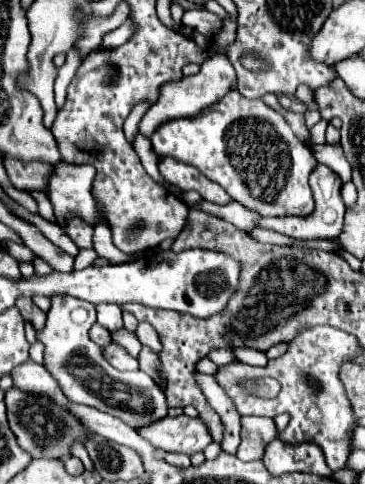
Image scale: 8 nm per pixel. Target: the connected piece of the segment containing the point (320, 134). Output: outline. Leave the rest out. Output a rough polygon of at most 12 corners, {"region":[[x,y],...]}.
{"region":[[322,119],[310,129],[312,145],[325,144],[328,121]]}

